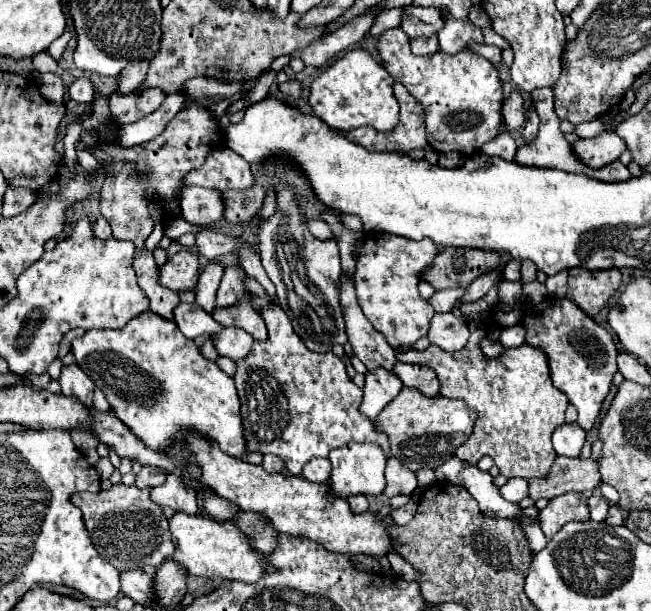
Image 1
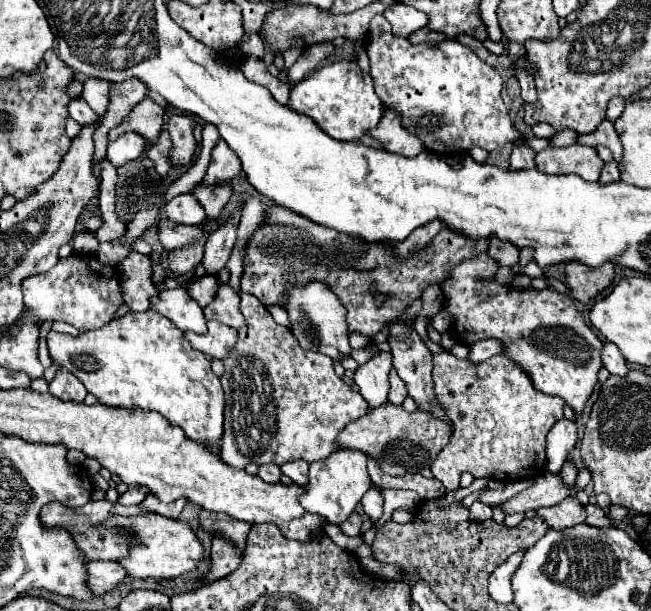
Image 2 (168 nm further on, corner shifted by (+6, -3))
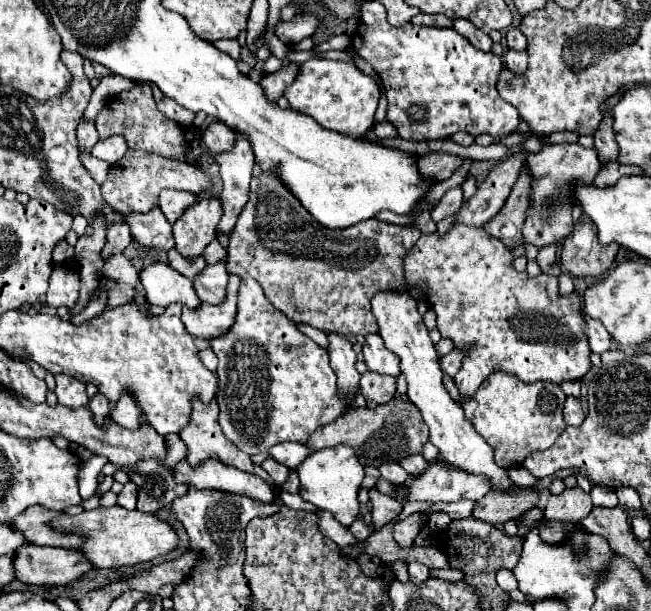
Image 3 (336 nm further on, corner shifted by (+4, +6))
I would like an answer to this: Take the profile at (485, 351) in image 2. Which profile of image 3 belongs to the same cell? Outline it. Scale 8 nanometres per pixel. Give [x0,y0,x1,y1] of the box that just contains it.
[440,350,464,378]

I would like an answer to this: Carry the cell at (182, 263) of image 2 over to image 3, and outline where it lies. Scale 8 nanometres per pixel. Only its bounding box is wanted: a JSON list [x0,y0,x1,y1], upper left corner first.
[172,198,222,258]

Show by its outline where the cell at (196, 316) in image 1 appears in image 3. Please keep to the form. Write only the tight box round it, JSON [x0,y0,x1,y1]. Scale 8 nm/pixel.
[140,262,200,308]

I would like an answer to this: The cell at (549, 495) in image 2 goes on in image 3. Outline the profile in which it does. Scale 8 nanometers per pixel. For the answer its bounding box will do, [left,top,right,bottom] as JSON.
[472,488,538,524]

